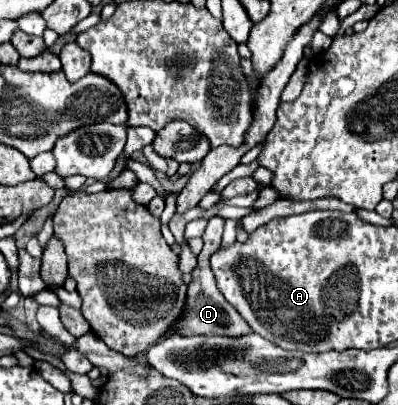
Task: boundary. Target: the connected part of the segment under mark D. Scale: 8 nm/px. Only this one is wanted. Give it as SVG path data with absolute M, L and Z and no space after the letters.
M213 217L207 223L207 229L203 233L203 251L199 253L199 265L193 271L193 281L189 283L189 293L187 293L187 309L183 319L175 325L175 333L179 335L231 335L231 337L239 337L239 333L249 333L249 325L245 323L245 319L235 311L233 305L229 305L225 301L225 297L221 295L221 291L217 289L215 277L211 273L209 267L209 257L219 249L221 245L221 235L223 235L223 227L225 227L225 219L223 217Z

